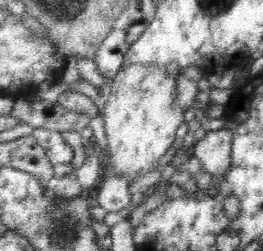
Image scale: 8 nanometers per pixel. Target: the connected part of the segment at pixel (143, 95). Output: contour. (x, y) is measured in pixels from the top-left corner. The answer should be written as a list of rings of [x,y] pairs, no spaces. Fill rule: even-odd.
[[[137,63],[122,67],[112,79],[111,93],[102,116],[105,119],[113,178],[136,181],[158,169],[161,158],[175,148],[176,132],[184,122],[184,111],[175,103],[176,77],[169,75],[165,67]]]

